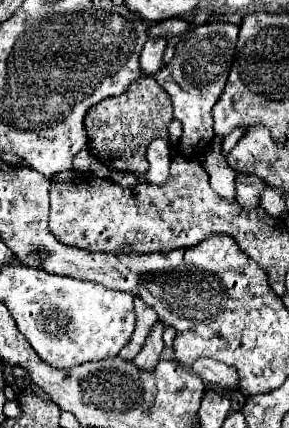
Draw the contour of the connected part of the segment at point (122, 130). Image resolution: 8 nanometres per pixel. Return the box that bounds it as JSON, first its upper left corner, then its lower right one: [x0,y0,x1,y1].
[84,77,172,175]

